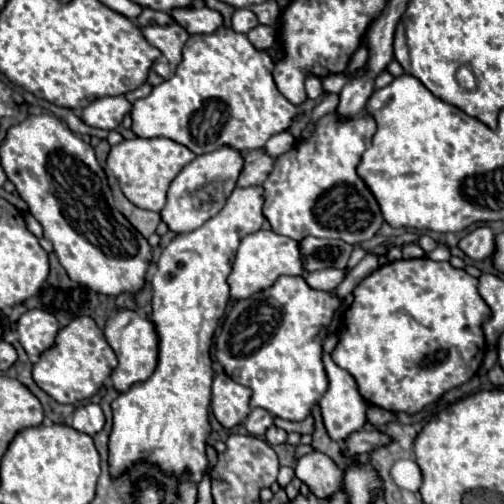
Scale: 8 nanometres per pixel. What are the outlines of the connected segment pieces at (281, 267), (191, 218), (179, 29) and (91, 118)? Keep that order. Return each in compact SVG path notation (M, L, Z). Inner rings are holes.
M259 230L241 240L227 284L231 288L231 300L239 302L239 300L251 298L255 292L263 292L271 288L271 284L275 284L279 276L301 276L301 274L303 274L303 268L301 268L297 242L287 236L279 236L271 230Z
M227 146L219 148L219 150L213 150L209 154L201 154L197 156L193 162L189 162L181 172L179 176L171 182L169 190L167 190L167 204L165 208L161 210L161 220L169 226L171 232L175 234L181 234L181 232L191 232L195 228L199 228L205 220L209 220L213 214L217 214L221 210L221 206L225 204L225 198L227 194L233 190L235 182L237 182L237 176L243 168L243 156L237 152L237 150L231 150ZM215 182L221 182L221 204L217 206L197 206L195 204L195 196L199 194L199 190L207 188L209 184L215 184Z
M177 22L167 24L167 26L153 24L153 26L145 26L141 30L143 30L143 36L147 38L147 42L161 50L158 62L167 63L171 70L175 70L177 64L181 62L181 50L189 38L187 30L183 26L179 26Z
M105 96L93 100L87 108L83 108L81 120L93 128L115 130L129 110L131 104L125 100L125 96Z

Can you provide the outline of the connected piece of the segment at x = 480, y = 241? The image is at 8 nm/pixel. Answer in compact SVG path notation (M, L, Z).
M479 226L473 232L469 232L467 236L463 236L459 240L459 248L473 260L483 260L489 258L495 250L495 234L489 226Z

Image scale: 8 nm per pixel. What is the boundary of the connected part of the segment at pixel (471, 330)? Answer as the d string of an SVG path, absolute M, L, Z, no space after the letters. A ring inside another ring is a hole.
M427 256L379 266L355 286L353 304L345 310L331 358L339 368L351 372L359 394L369 404L389 412L421 412L445 392L471 380L483 364L485 340L481 324L489 318L489 306L481 298L477 284L477 278L469 276L465 270L457 270L449 262L435 262Z

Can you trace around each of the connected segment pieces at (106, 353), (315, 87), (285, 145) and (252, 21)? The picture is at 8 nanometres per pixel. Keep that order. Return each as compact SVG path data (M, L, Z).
M79 316L59 330L55 344L39 356L37 364L33 364L33 380L53 400L73 404L79 398L91 398L111 374L115 364L115 352L111 352L111 346L103 340L101 328L91 316Z
M309 75L305 81L306 93L309 99L317 99L322 93L322 80L317 76Z
M287 128L287 130L279 132L279 134L273 134L273 136L267 140L265 150L267 150L267 154L271 154L271 156L281 156L283 152L291 150L293 146L295 146L295 138L293 138L293 134L291 134L291 128Z
M241 8L241 10L235 10L235 14L231 18L231 24L233 24L235 32L249 32L259 22L257 22L257 16L249 8Z

